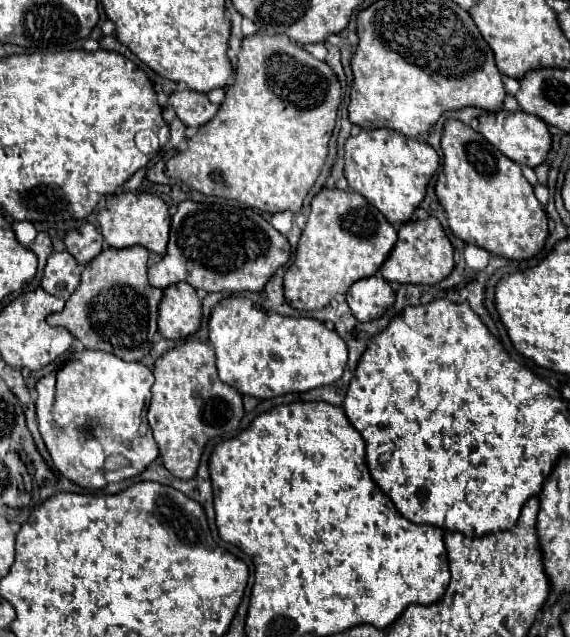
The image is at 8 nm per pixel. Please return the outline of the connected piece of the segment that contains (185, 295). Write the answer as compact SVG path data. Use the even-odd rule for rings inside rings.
M187 283L171 285L163 291L159 305L159 333L165 339L187 339L199 331L203 319L201 299Z

